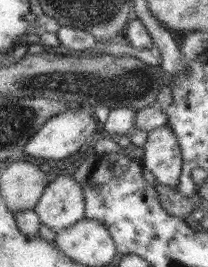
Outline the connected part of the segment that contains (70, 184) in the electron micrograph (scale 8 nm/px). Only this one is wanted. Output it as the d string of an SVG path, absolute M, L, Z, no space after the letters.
M73 175L51 178L34 210L40 224L58 232L84 219L84 189Z

